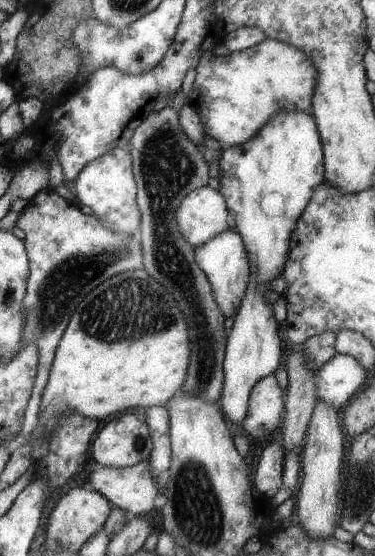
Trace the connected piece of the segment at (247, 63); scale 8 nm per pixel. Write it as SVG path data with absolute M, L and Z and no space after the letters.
M271 38L240 52L228 50L218 41L204 49L195 70L189 105L198 111L206 135L225 147L246 144L281 111L311 114L318 87L314 61L302 49Z

